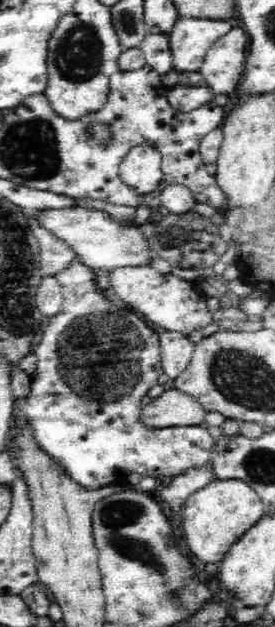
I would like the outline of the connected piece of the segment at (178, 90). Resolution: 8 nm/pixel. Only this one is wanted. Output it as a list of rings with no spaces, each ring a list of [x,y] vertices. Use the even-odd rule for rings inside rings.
[[[203,81],[200,85],[174,85],[168,89],[169,104],[179,112],[191,112],[215,97],[209,85]]]

